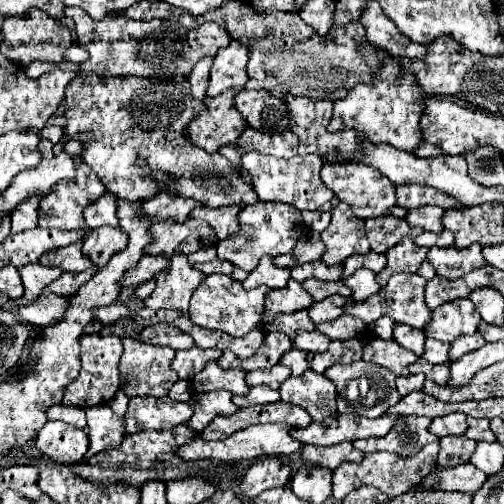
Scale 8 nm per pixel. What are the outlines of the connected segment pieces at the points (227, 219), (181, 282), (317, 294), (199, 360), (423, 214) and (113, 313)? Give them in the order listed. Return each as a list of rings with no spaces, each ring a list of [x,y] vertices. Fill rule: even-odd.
[[[196,207],[190,217],[194,219],[204,219],[212,231],[216,231],[218,241],[226,239],[228,235],[236,233],[238,229],[238,213],[242,207],[218,207],[218,209],[208,209],[208,207]]]
[[[172,255],[168,263],[168,271],[162,271],[156,275],[156,289],[148,299],[144,299],[144,305],[150,309],[162,309],[162,307],[176,307],[186,311],[190,297],[194,289],[204,279],[204,273],[196,271],[186,255]]]
[[[306,279],[304,289],[314,297],[314,301],[322,301],[324,297],[330,297],[334,293],[344,295],[348,299],[352,299],[352,293],[348,291],[348,287],[342,281],[320,281],[320,279]]]
[[[192,347],[188,351],[176,351],[176,357],[172,361],[172,369],[178,373],[180,379],[192,381],[194,375],[200,369],[204,369],[206,363],[218,361],[220,355],[222,355],[220,349],[200,349],[200,347]]]
[[[416,207],[416,211],[408,211],[406,221],[412,227],[422,227],[424,231],[438,233],[444,229],[442,215],[444,215],[442,207]]]
[[[112,303],[112,305],[108,305],[108,307],[100,307],[100,309],[94,311],[94,319],[98,319],[98,321],[104,323],[104,325],[112,325],[112,323],[116,323],[120,317],[128,317],[128,315],[130,315],[130,311],[128,311],[126,305],[122,305],[122,303]]]

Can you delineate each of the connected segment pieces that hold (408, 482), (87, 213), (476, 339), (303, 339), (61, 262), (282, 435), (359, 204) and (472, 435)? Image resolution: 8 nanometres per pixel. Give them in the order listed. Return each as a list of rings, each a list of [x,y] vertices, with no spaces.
[[[436,441],[436,443],[428,443],[418,455],[412,455],[412,457],[400,457],[394,453],[378,453],[376,451],[376,453],[368,453],[366,459],[360,463],[342,463],[336,471],[332,471],[332,497],[336,501],[342,501],[348,493],[352,493],[354,489],[358,489],[362,485],[378,487],[388,497],[396,497],[400,493],[406,493],[408,489],[418,485],[420,479],[424,479],[436,467],[438,449],[440,447]]]
[[[104,193],[100,199],[96,199],[96,203],[88,205],[84,209],[84,219],[86,225],[90,229],[102,227],[102,225],[110,225],[110,227],[118,227],[118,215],[116,215],[116,195],[112,193]]]
[[[474,333],[474,335],[462,335],[460,339],[452,341],[450,359],[454,361],[454,359],[458,359],[458,357],[462,357],[462,355],[470,353],[470,351],[476,351],[476,349],[480,349],[482,345],[486,345],[486,341],[484,341],[484,337],[482,337],[480,333]]]
[[[298,331],[296,339],[294,339],[294,347],[302,349],[302,351],[312,351],[312,353],[320,353],[326,351],[330,345],[330,339],[326,335],[322,335],[320,331]]]
[[[72,243],[68,247],[44,253],[40,257],[40,265],[44,267],[60,267],[60,271],[86,271],[92,263],[82,255],[82,243]]]
[[[274,423],[274,425],[252,425],[246,427],[244,431],[236,431],[232,433],[228,439],[222,441],[204,441],[196,435],[196,439],[192,439],[192,443],[180,447],[180,451],[176,451],[180,455],[180,459],[188,461],[196,461],[196,459],[216,459],[216,461],[250,461],[256,459],[260,455],[292,455],[296,451],[302,449],[302,443],[290,439],[288,435],[288,425],[286,423]]]
[[[362,163],[323,165],[320,177],[326,183],[326,187],[330,187],[340,201],[350,205],[352,213],[358,219],[388,215],[390,209],[396,205],[396,185],[388,183],[388,179],[384,179],[384,175],[380,175],[380,171],[376,171],[374,167]]]
[[[468,419],[468,429],[464,435],[474,441],[488,441],[488,443],[496,441],[496,435],[490,431],[488,419]]]

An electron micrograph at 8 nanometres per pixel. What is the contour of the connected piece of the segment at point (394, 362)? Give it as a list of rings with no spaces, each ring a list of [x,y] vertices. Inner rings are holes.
[[[368,335],[368,337],[364,337],[362,359],[376,363],[380,367],[386,367],[386,369],[394,371],[396,375],[408,375],[408,365],[414,363],[418,357],[412,351],[400,347],[400,343],[396,343],[394,339],[386,341],[376,335]]]

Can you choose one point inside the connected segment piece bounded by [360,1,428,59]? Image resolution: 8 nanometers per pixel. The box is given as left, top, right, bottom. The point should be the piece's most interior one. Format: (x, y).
(383, 33)

